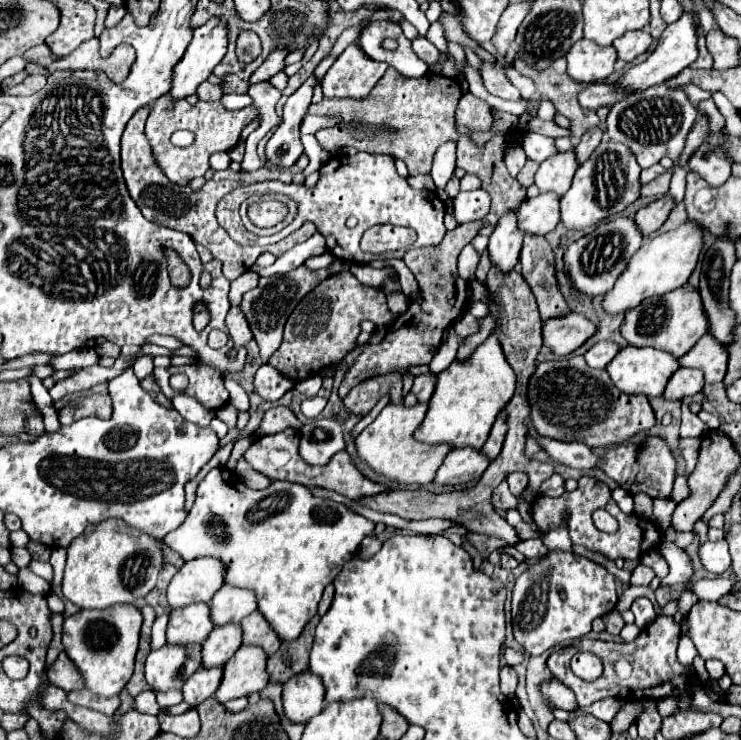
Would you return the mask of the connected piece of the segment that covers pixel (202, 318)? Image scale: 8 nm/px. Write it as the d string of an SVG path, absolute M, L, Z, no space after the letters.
M199 303L199 305L195 307L195 319L193 319L193 325L195 325L195 329L197 329L197 331L201 331L207 323L209 323L209 313L207 313L205 305L203 305L203 303Z

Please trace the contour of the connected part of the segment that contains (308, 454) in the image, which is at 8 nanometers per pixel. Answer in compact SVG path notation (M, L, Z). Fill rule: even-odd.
M317 419L301 429L299 453L311 465L325 465L343 447L343 431L335 419Z

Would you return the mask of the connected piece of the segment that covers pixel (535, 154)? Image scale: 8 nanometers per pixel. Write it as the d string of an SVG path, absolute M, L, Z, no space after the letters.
M527 131L525 133L525 139L523 139L523 151L529 159L541 163L549 157L553 157L553 153L559 153L557 147L555 147L555 139L551 137L543 137L539 133L533 133L533 131Z

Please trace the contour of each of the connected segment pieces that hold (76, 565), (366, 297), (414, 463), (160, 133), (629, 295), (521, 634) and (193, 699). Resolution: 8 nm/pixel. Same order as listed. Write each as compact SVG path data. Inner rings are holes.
M107 519L99 525L85 529L85 533L73 539L73 543L67 547L67 565L63 571L61 587L63 587L63 595L79 609L107 609L113 605L133 603L137 599L143 599L155 587L161 567L163 567L163 557L157 539L137 529L131 529L123 521Z
M351 271L331 275L311 293L307 293L289 315L283 343L271 355L269 365L295 383L303 381L319 373L321 367L339 363L353 349L355 339L361 333L359 325L363 319L373 321L379 329L389 329L389 325L395 321L395 315L387 307L385 293L381 293L381 289L361 285Z
M389 403L377 415L377 419L367 425L361 435L355 439L357 455L377 473L387 477L389 481L397 481L403 485L425 485L431 483L435 471L443 463L445 455L449 453L447 445L427 445L413 439L413 431L423 421L423 405L407 409L405 405Z
M159 97L153 105L153 111L147 119L145 135L151 145L153 157L159 165L159 169L167 175L169 181L175 185L187 185L195 177L203 177L209 169L209 157L217 151L229 151L239 143L241 131L245 125L249 125L257 117L257 109L253 105L239 109L239 111L227 111L219 101L199 101L197 105L189 105L187 101L177 101L171 105L169 97ZM177 129L189 129L195 133L195 143L187 149L173 147L169 137Z
M693 221L683 223L675 231L667 231L667 233L661 233L661 235L645 241L641 245L641 249L631 257L625 273L621 273L621 277L617 277L613 289L603 295L605 313L609 313L609 315L625 313L625 311L637 307L647 297L665 295L673 289L683 287L697 265L701 245L703 245L701 227Z
M549 551L545 559L517 577L511 599L513 635L527 653L541 655L553 645L587 635L591 621L609 613L615 603L615 577L605 567L575 553Z
M221 667L199 669L197 673L193 673L193 677L189 677L189 681L183 685L183 701L189 703L191 707L197 707L205 699L213 697L221 683L221 675L223 675Z

